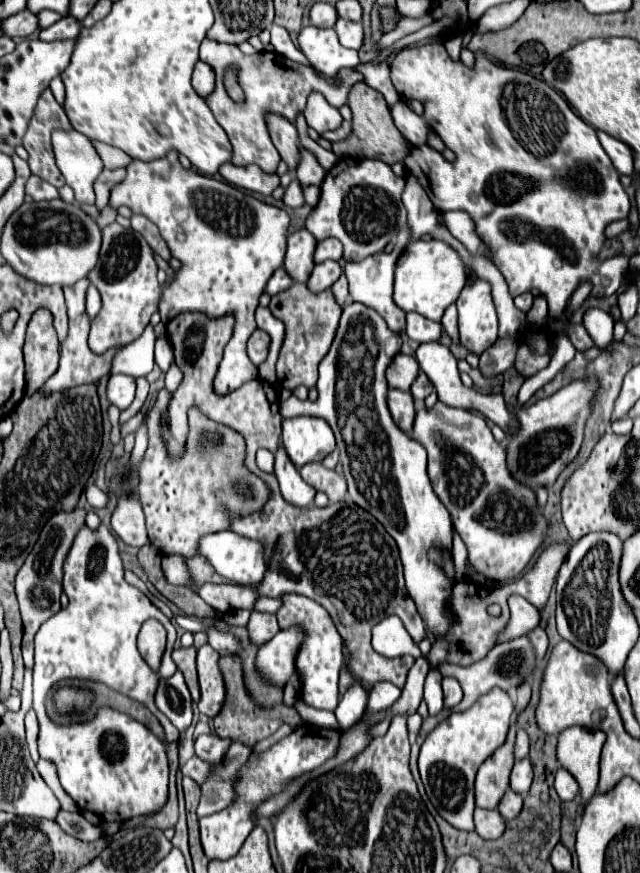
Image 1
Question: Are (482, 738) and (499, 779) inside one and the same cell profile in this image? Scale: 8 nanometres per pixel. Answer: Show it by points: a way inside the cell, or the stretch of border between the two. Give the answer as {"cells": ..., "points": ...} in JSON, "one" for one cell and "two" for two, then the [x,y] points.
{"cells":"two","points":[[477,808],[475,778],[478,769],[498,747],[501,747],[506,742],[511,722],[514,720]]}

